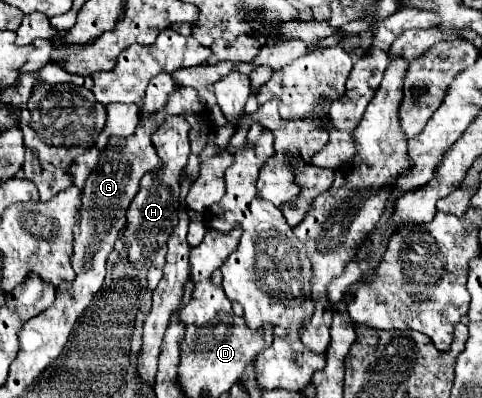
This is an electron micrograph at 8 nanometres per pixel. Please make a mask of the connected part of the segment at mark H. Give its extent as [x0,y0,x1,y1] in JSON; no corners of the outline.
[123,117,189,269]

